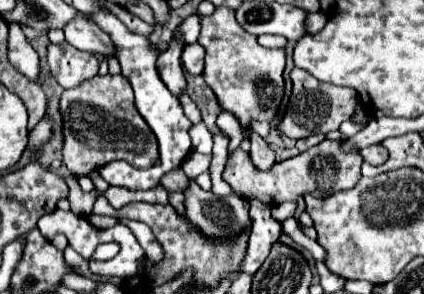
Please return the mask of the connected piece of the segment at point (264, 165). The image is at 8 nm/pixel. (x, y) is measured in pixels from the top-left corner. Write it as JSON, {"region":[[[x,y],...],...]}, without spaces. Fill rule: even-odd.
{"region":[[[250,131],[250,135],[248,135],[248,139],[252,141],[252,149],[250,149],[250,157],[252,157],[252,163],[258,167],[258,169],[268,169],[268,167],[272,167],[272,163],[274,163],[274,155],[272,155],[272,151],[270,149],[266,149],[264,147],[264,143],[260,145],[260,135],[256,135],[256,133],[252,133]]]}

